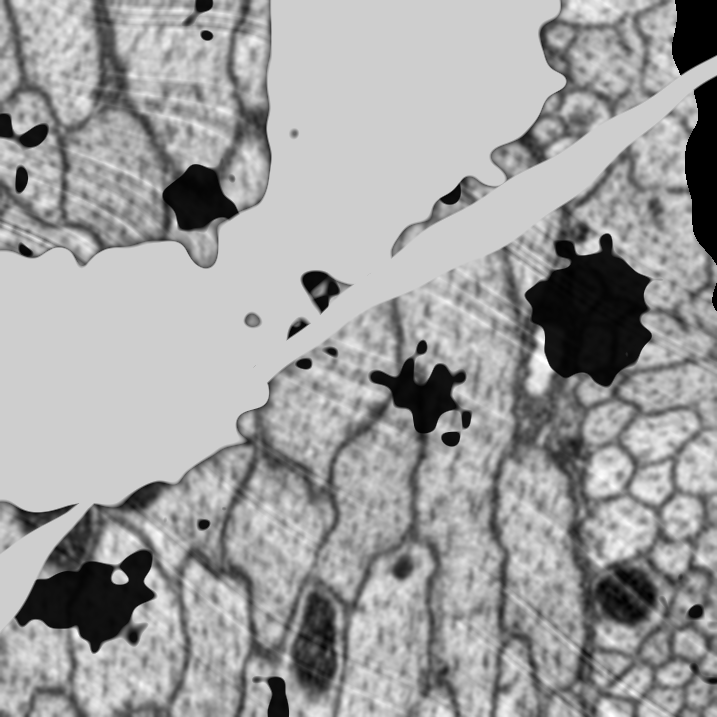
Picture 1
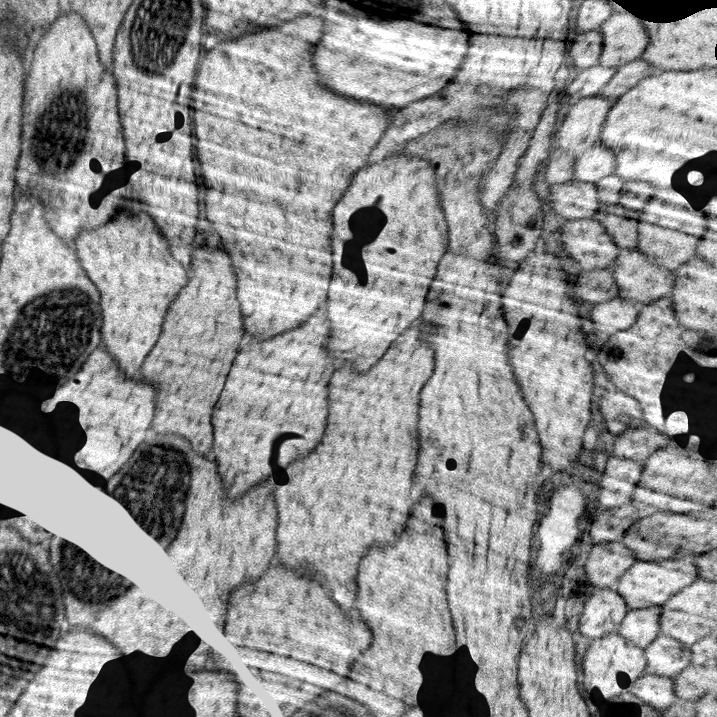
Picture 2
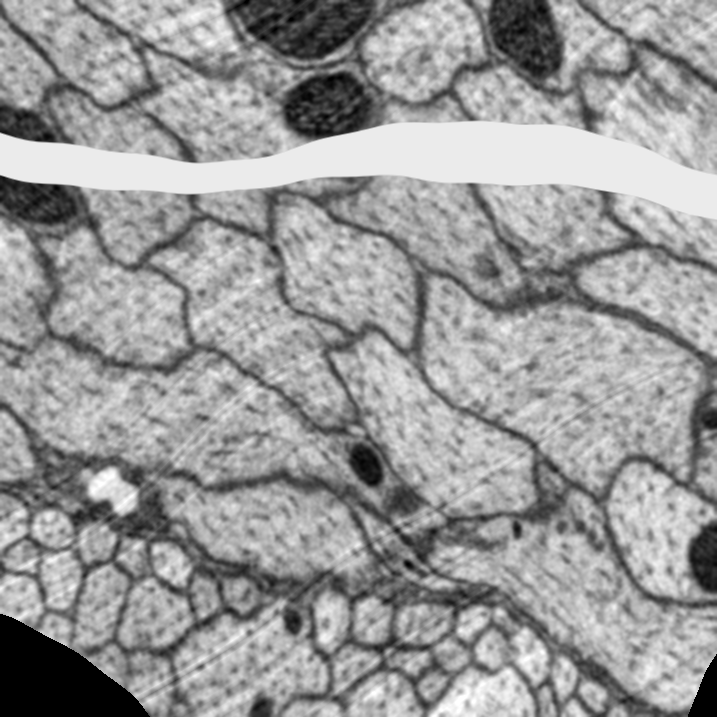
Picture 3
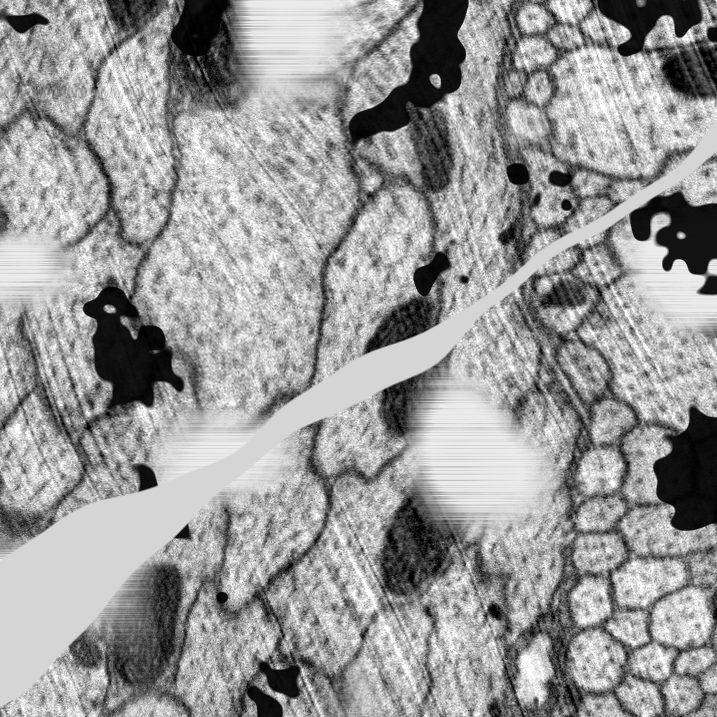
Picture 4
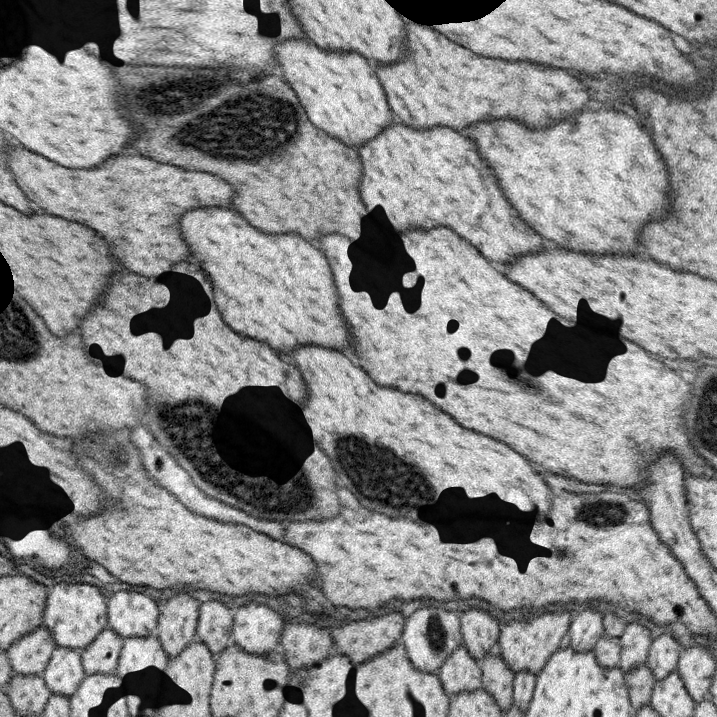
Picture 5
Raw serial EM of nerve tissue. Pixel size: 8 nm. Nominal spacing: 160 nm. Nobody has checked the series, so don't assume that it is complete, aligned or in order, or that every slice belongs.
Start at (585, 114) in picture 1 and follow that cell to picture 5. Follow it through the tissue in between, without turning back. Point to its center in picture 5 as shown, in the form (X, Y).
(458, 671)

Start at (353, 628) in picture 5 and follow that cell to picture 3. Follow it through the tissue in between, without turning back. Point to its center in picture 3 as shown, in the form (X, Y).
(243, 594)

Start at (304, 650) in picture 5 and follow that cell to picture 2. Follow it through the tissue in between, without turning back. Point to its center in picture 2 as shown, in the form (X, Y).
(635, 445)

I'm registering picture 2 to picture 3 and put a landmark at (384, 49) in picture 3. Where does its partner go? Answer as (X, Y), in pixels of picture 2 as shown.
(38, 534)

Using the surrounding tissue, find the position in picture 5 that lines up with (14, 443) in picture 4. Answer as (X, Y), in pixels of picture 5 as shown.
(388, 113)

